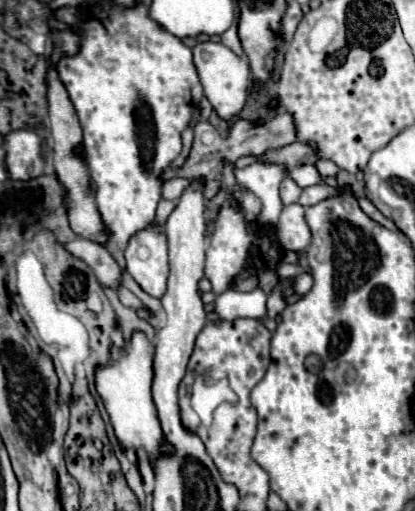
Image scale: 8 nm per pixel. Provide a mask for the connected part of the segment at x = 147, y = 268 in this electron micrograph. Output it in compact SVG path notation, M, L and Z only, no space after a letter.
M157 224L135 234L125 250L127 270L135 282L151 296L161 298L167 290L167 238Z

